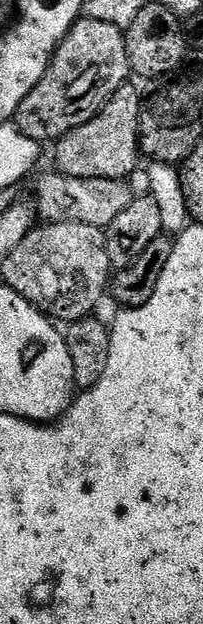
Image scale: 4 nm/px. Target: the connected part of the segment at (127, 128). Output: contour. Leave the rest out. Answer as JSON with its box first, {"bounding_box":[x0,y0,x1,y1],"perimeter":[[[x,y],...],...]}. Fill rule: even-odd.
{"bounding_box":[54,85,143,180],"perimeter":[[[133,85],[116,89],[116,93],[99,111],[76,129],[57,140],[54,159],[58,162],[57,170],[68,178],[108,178],[129,180],[130,174],[138,167],[140,148],[138,146],[138,122],[142,112],[143,96]]]}

